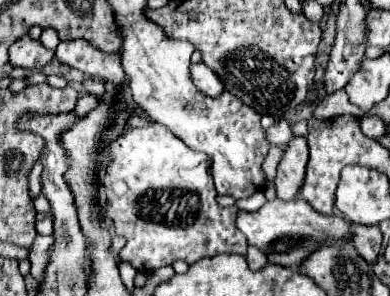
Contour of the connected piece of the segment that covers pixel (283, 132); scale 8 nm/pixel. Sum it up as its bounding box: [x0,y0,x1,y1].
[265,119,293,145]

